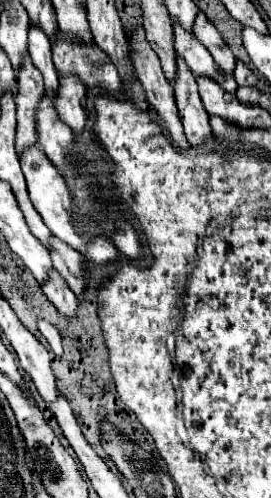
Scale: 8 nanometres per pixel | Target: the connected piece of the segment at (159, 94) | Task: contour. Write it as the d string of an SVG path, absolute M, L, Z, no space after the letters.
M143 29L133 33L131 49L133 49L135 73L141 81L141 85L145 87L147 101L157 111L157 115L163 121L165 129L171 133L171 143L177 149L187 153L191 147L189 147L189 141L183 133L183 125L181 125L177 105L175 105L175 99L173 99L173 89L167 83L167 79L163 75L163 69L159 65L159 57L151 49L151 45L147 43Z

